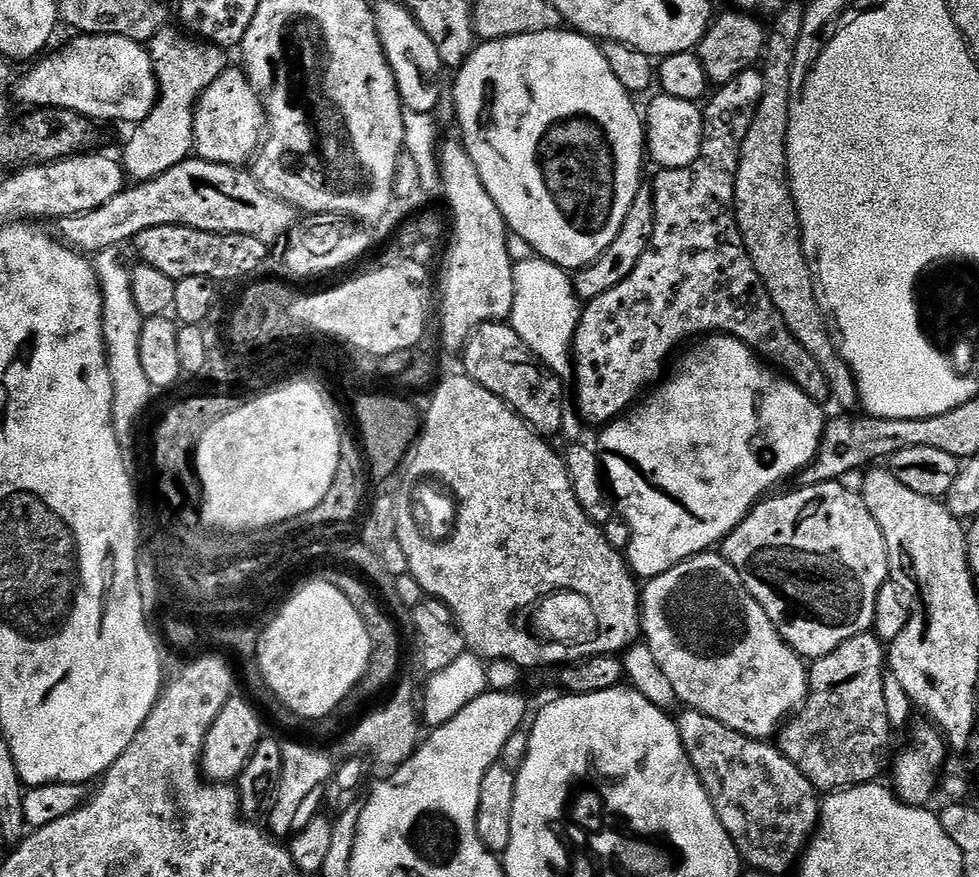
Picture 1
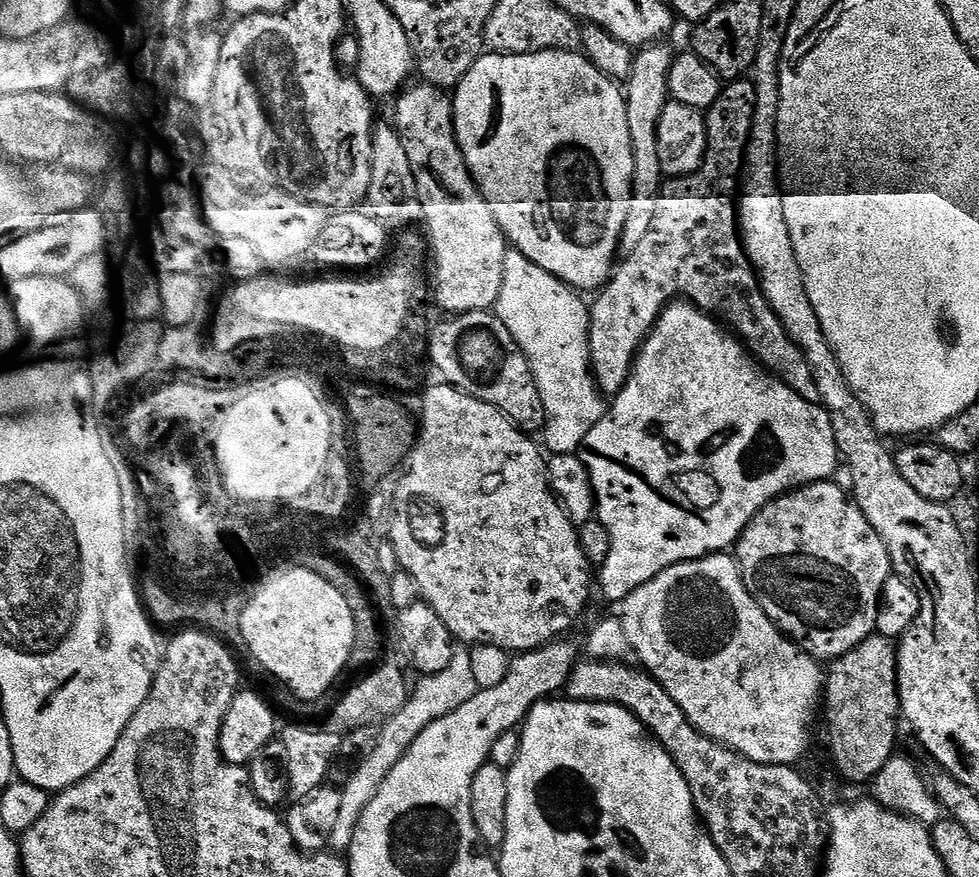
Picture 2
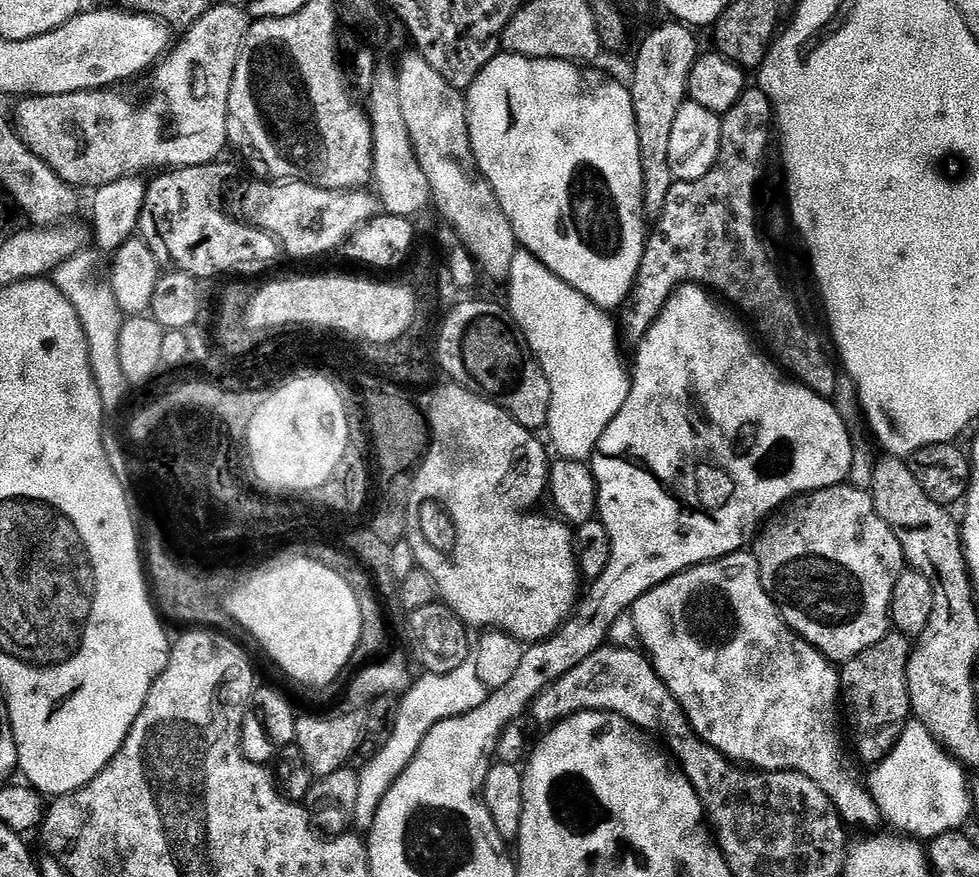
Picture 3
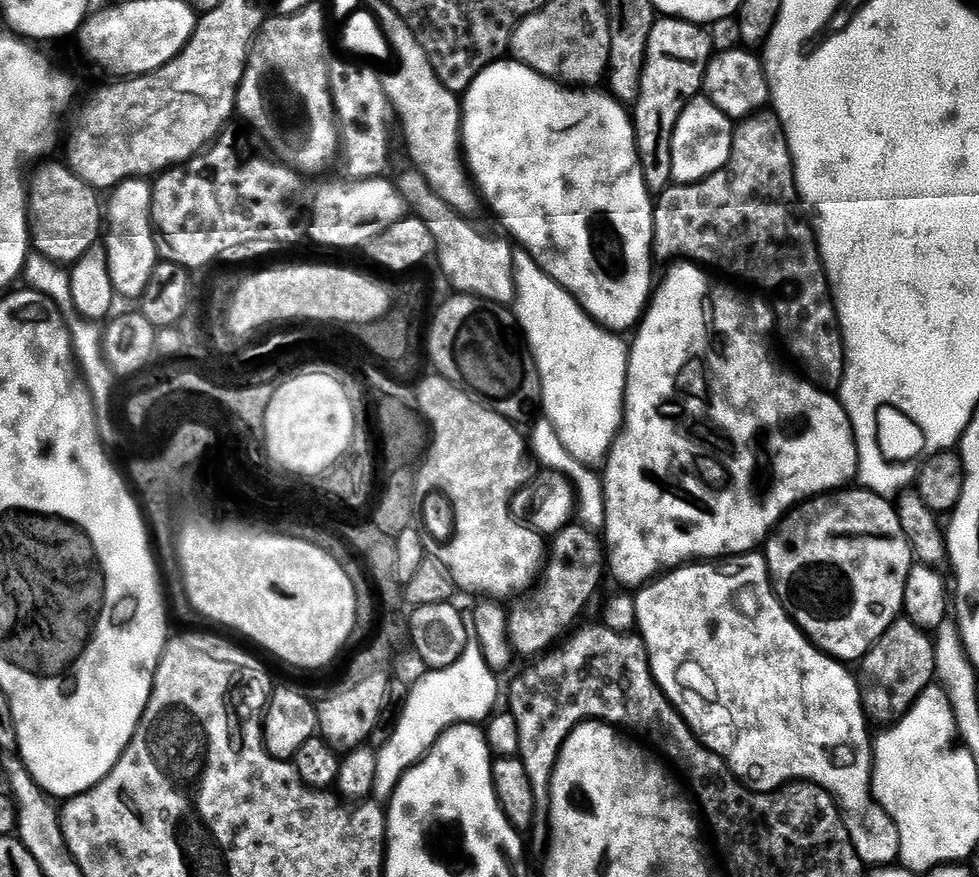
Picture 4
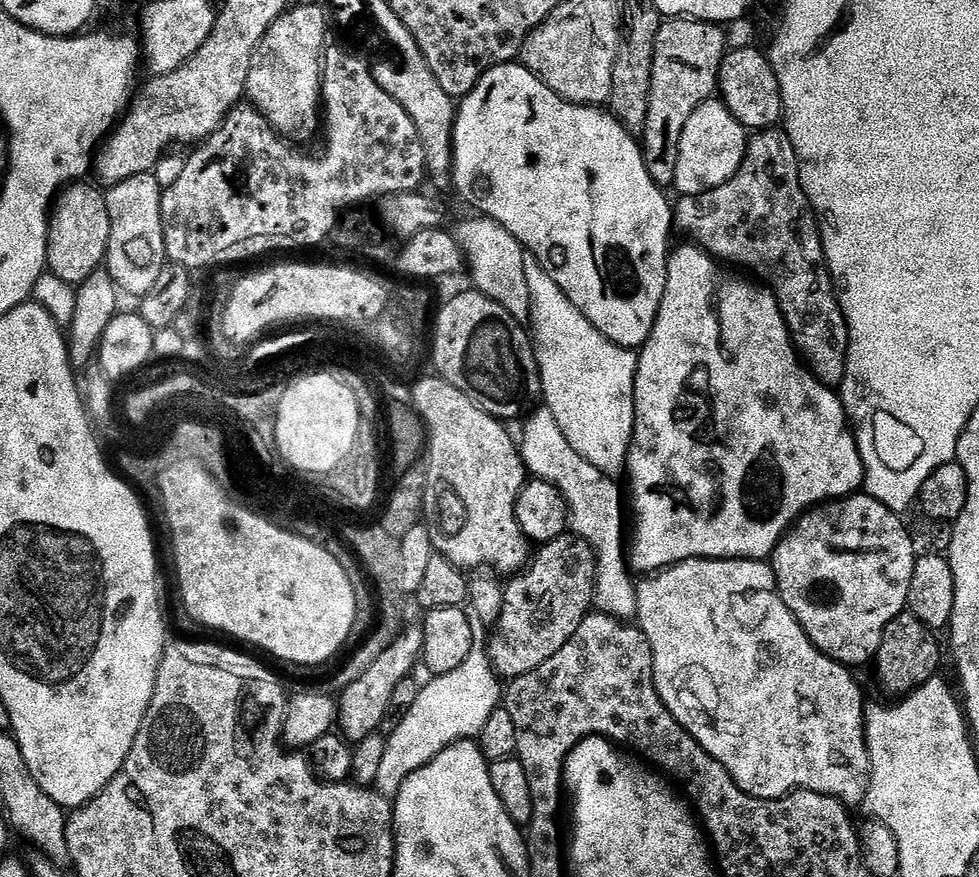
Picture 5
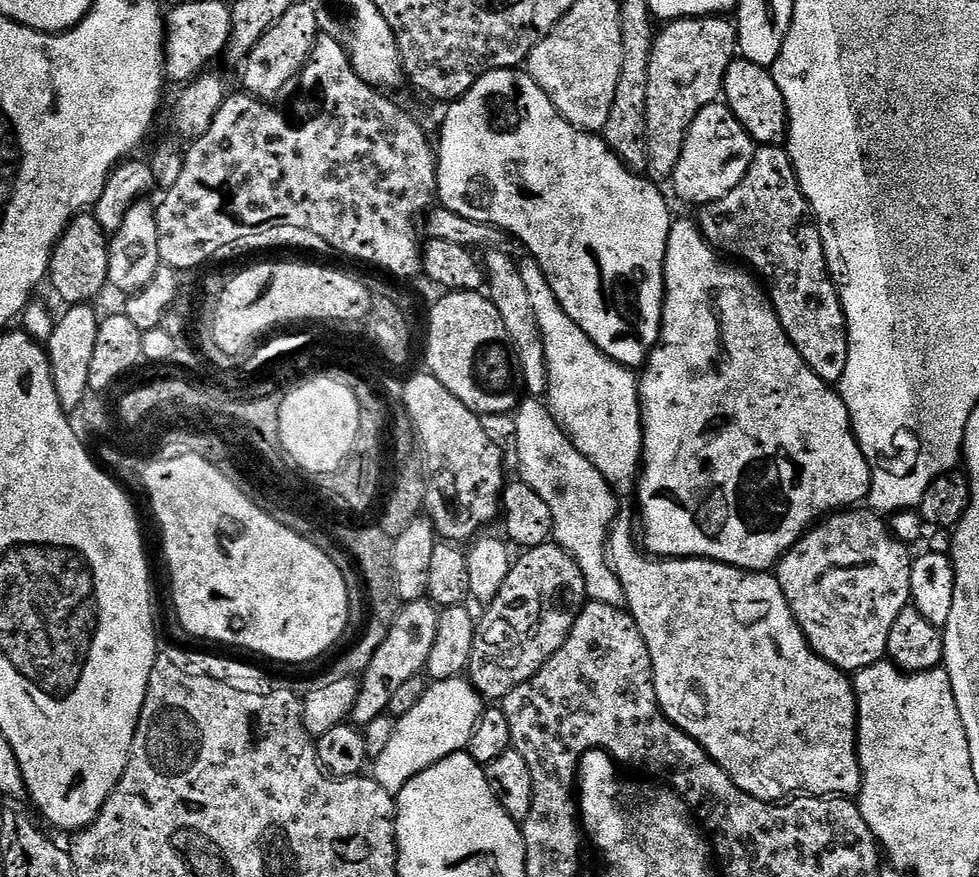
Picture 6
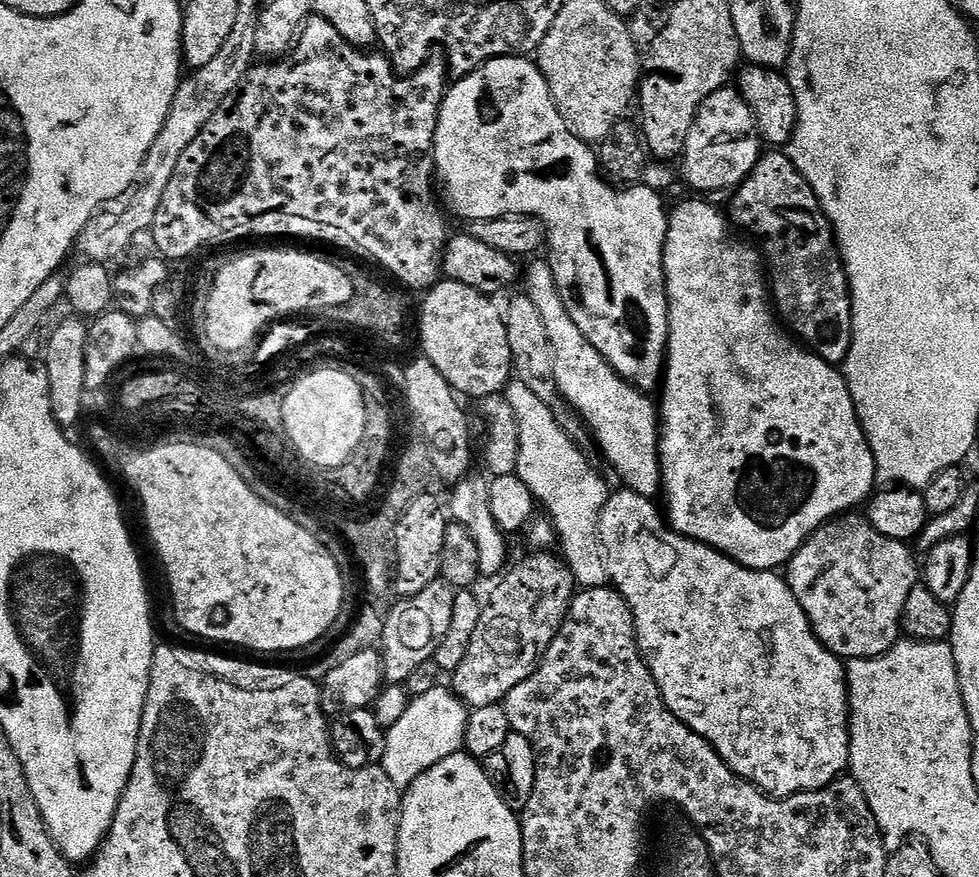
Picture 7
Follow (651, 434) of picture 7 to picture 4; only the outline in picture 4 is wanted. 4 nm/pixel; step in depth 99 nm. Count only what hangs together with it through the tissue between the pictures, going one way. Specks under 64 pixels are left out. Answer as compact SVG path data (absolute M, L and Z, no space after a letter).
M516 250L512 258L514 320L540 375L543 417L552 423L575 463L589 468L599 465L623 427L629 345L597 324L561 284L538 267L530 253Z

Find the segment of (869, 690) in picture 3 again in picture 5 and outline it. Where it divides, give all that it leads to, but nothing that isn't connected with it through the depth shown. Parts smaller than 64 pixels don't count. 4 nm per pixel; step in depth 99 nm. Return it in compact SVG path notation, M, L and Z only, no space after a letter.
M908 610L901 612L888 623L882 638L882 646L874 657L874 665L876 664L876 676L880 679L881 686L892 695L889 697L903 698L918 686L926 683L931 676L937 675L939 668L936 667L940 664L940 644L936 641L936 636L937 633L933 629L927 628L917 616L912 615Z

